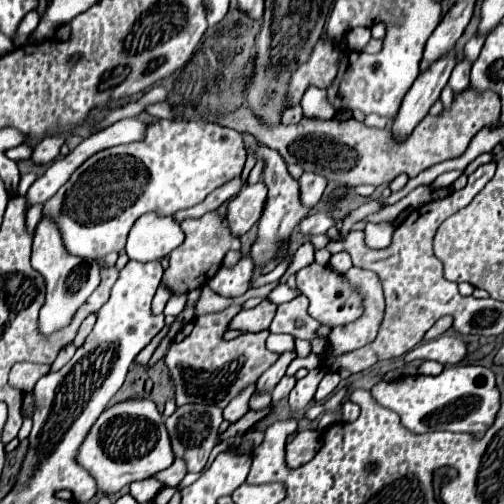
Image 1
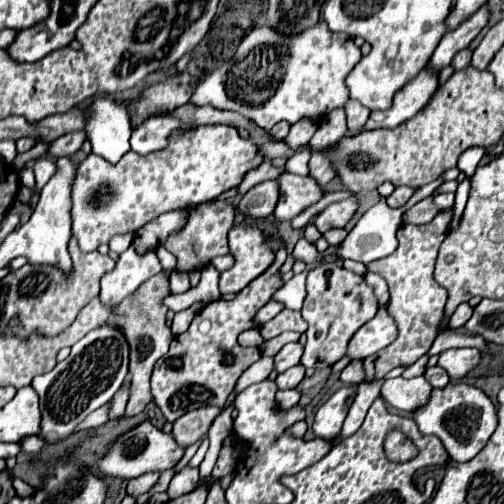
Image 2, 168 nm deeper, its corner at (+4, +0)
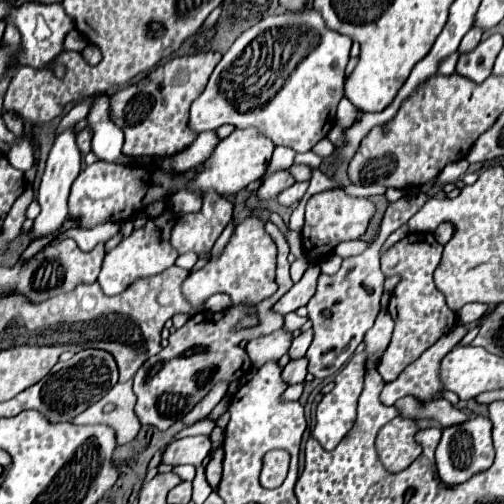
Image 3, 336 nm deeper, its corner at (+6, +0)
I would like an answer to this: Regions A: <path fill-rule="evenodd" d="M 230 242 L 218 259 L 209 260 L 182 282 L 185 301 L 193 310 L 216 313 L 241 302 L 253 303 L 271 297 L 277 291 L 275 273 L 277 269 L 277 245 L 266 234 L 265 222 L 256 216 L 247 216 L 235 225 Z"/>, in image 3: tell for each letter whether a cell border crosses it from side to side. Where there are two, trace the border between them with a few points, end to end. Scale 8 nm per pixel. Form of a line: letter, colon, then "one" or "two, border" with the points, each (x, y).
A: two, border (232, 304), (226, 293), (217, 292), (203, 303), (204, 309)

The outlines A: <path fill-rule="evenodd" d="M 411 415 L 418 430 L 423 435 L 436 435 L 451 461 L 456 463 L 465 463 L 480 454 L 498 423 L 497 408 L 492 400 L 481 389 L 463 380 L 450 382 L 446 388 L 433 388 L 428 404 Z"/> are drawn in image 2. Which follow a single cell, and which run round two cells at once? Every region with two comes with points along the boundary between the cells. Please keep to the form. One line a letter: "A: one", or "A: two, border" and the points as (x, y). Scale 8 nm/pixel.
A: one

